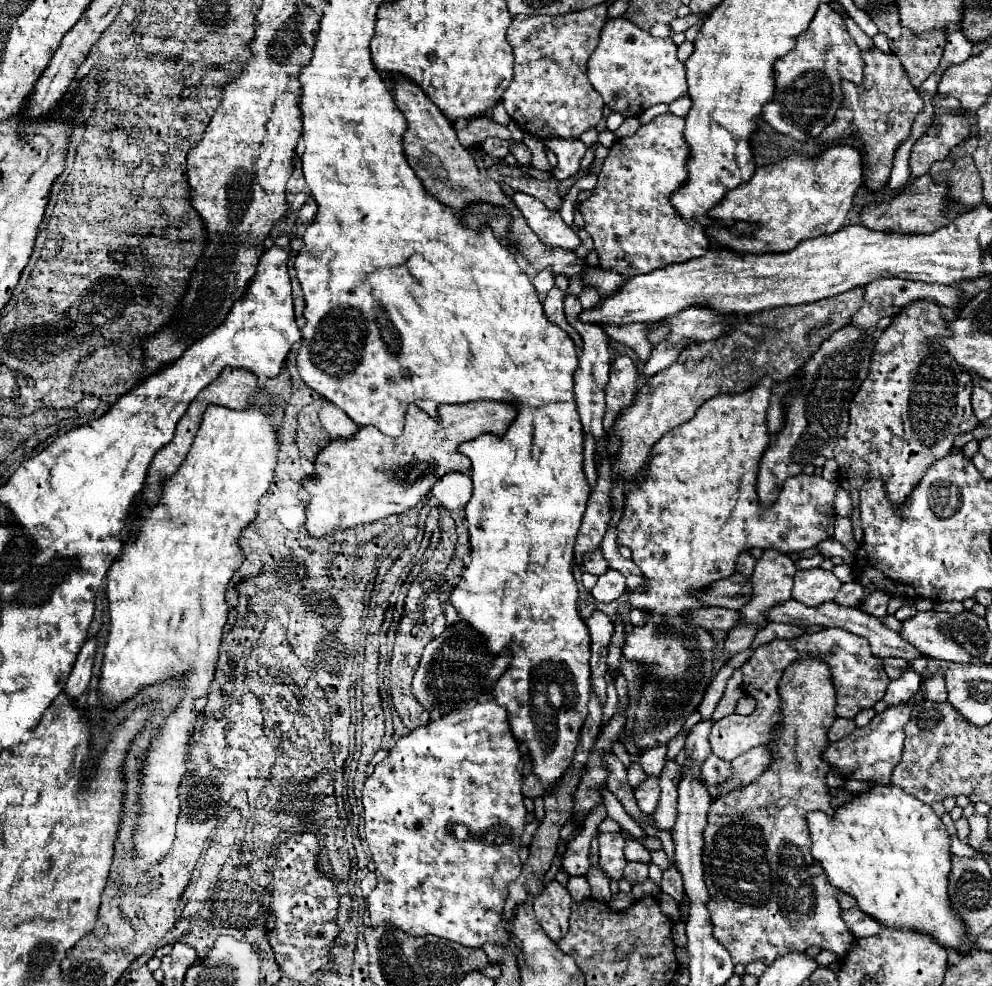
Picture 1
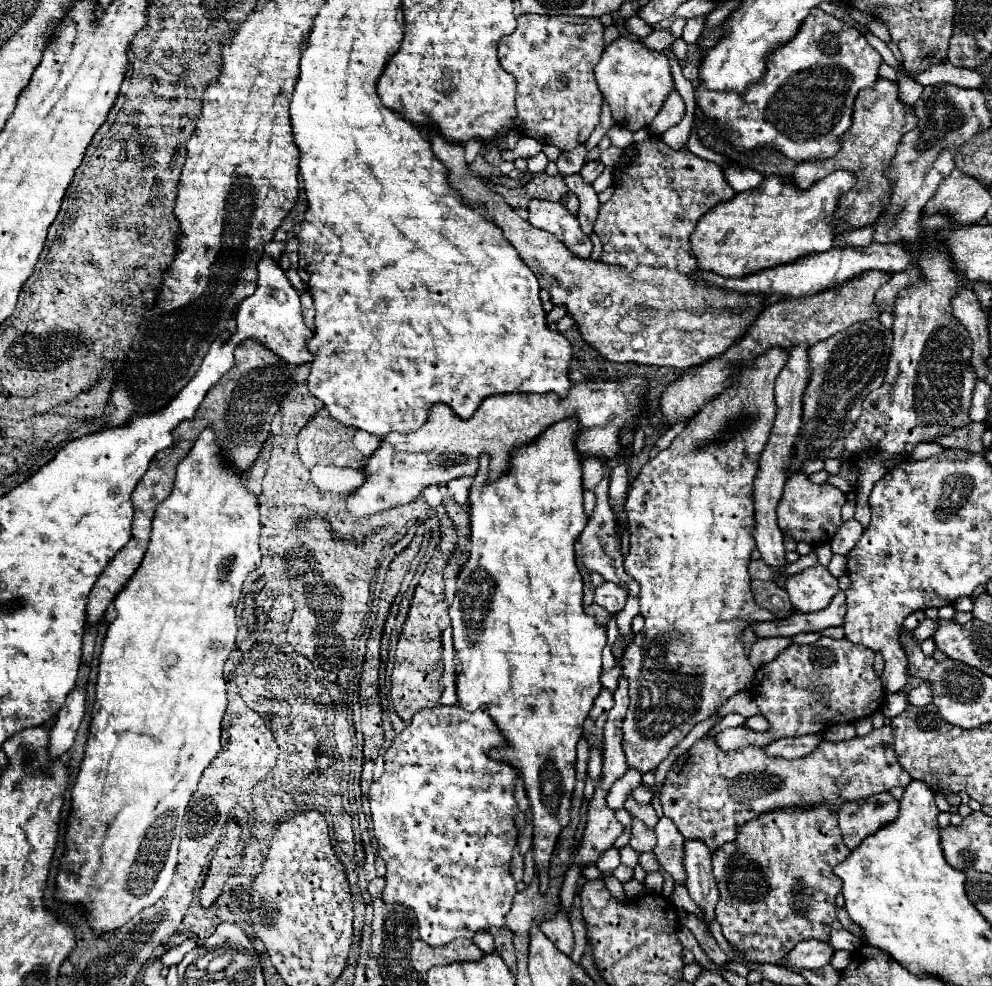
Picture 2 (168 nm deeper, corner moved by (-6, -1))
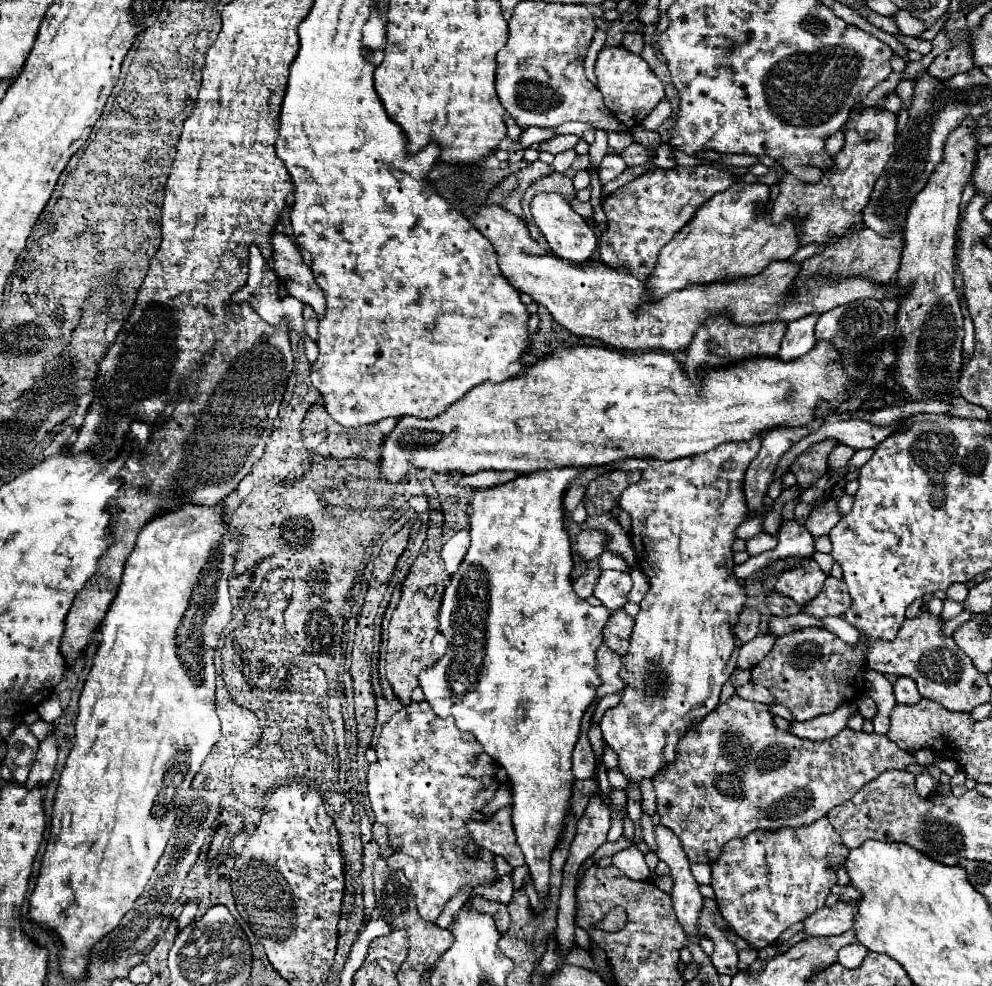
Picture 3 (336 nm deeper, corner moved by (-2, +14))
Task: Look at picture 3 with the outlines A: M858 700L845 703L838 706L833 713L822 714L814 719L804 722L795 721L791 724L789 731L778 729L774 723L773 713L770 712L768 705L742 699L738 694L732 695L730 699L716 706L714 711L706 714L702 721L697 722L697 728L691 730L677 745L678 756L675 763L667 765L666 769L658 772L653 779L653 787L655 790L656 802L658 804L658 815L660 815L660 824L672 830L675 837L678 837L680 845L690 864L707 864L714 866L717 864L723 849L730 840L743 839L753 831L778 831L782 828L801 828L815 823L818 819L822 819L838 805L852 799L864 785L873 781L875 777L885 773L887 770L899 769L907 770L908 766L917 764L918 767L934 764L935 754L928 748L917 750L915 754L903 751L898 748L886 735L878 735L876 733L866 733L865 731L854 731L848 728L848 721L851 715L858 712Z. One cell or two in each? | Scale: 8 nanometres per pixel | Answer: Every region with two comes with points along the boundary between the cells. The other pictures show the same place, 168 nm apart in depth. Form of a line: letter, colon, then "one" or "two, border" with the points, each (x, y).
A: two, border (847, 728), (843, 728), (833, 736), (822, 740), (800, 737), (789, 731)

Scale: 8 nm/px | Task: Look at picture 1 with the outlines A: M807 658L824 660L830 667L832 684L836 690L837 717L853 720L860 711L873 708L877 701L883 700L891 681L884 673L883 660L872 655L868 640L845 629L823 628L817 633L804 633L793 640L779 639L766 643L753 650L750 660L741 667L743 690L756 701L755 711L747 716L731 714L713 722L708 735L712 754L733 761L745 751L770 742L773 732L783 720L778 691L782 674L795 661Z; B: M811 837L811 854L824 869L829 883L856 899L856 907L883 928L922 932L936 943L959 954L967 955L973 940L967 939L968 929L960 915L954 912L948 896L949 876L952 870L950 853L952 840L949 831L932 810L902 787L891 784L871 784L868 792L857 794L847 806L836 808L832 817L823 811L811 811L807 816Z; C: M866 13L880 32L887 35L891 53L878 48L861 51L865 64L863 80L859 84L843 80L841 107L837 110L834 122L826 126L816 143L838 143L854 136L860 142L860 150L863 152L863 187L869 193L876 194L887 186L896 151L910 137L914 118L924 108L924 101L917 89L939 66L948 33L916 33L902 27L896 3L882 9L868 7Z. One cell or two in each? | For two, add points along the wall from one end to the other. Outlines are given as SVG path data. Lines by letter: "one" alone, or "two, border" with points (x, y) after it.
A: one
B: one
C: two, border (891, 53), (899, 61), (908, 81), (916, 90)

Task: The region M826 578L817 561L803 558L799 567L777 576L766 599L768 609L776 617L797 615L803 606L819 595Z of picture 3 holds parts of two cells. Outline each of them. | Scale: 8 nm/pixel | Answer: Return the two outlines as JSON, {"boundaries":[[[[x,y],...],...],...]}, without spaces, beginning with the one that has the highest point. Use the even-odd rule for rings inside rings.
{"boundaries":[[[[803,558],[799,567],[786,570],[785,573],[777,576],[773,591],[790,597],[802,608],[819,595],[826,578],[817,561],[812,558]]],[[[773,590],[769,592],[766,604],[772,615],[776,617],[790,617],[801,612],[801,607],[795,604],[794,600]]]]}

